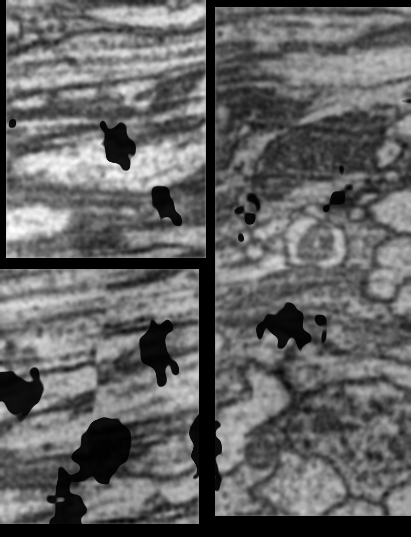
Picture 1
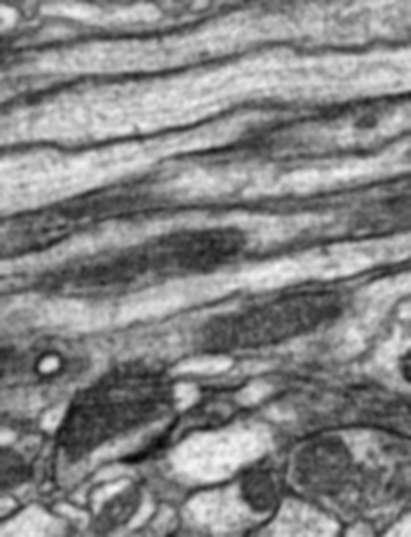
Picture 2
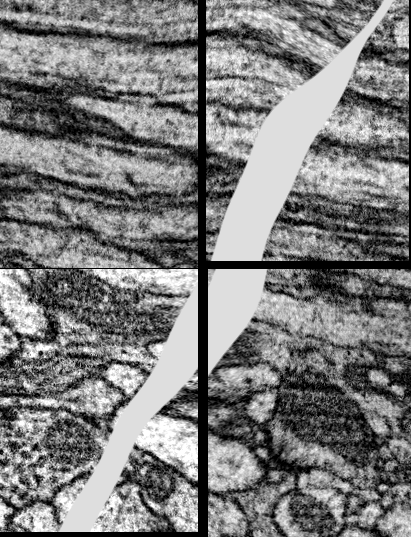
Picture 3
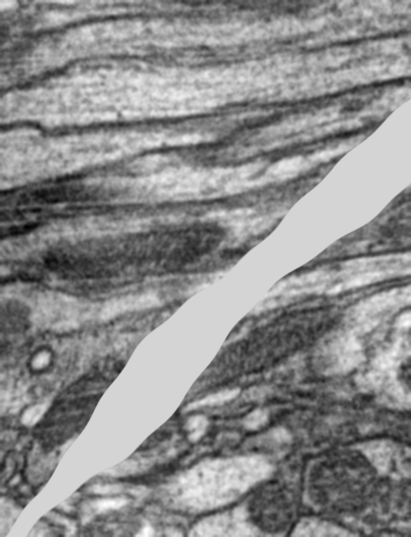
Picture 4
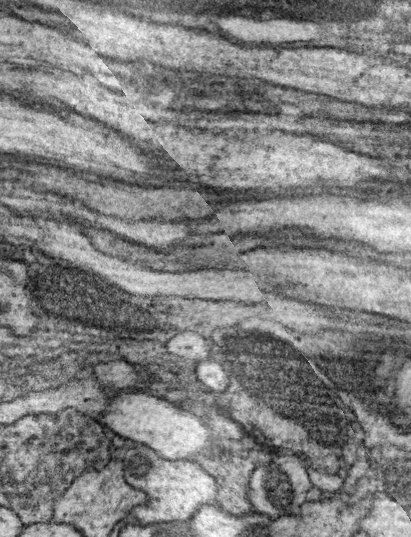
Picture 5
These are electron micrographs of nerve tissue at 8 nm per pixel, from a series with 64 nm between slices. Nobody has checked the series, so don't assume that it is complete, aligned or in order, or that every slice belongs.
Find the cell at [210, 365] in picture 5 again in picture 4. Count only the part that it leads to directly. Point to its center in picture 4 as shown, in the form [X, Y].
[195, 428]

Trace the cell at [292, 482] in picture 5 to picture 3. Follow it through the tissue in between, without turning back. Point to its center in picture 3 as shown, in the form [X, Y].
[311, 514]

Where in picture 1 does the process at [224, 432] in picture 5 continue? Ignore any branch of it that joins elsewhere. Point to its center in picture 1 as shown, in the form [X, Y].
[365, 198]

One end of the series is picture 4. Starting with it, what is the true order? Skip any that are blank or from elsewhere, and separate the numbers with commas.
4, 2, 3, 1, 5

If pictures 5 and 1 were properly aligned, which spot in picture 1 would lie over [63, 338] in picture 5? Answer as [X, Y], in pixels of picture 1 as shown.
[345, 301]

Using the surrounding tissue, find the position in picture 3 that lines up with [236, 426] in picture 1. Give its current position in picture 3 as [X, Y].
[177, 437]

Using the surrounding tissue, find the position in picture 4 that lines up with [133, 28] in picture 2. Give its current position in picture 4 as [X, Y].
[117, 9]

